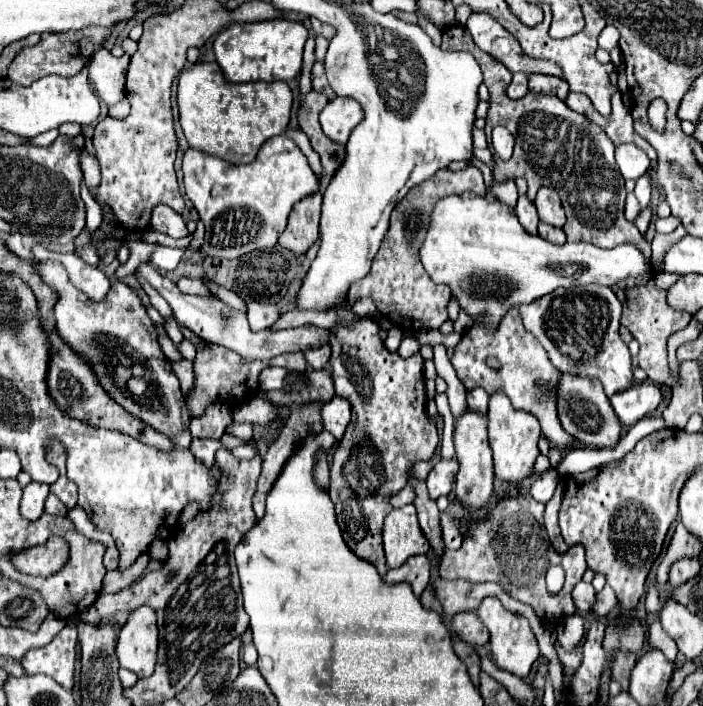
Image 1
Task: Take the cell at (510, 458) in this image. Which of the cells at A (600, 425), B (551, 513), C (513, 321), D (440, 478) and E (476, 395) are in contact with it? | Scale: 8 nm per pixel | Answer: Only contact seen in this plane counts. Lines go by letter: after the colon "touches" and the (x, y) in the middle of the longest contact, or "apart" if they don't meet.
A: apart
B: apart
C: touches (519, 409)
D: apart
E: touches (488, 405)

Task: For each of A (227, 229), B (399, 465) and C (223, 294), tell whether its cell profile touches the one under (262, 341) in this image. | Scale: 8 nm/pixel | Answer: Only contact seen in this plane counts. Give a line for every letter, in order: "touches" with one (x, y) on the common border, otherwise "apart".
A: apart
B: touches (333, 336)
C: touches (229, 305)

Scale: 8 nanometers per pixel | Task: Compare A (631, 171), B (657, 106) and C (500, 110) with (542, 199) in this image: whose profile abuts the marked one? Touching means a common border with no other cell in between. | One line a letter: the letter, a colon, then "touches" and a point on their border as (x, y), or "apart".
A: apart
B: apart
C: touches (559, 199)

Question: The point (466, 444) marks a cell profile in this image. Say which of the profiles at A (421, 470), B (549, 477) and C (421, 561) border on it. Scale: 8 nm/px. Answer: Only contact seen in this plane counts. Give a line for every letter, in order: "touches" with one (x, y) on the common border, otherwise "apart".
A: apart
B: apart
C: apart

